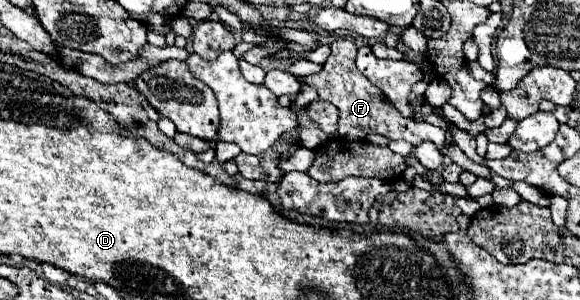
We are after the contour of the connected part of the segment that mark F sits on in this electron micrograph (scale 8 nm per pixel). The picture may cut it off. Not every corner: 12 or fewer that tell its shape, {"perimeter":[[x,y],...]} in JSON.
{"perimeter":[[350,37],[330,45],[322,71],[304,77],[340,111],[338,135],[428,139],[462,169],[490,179],[444,129],[402,117],[354,65]]}

